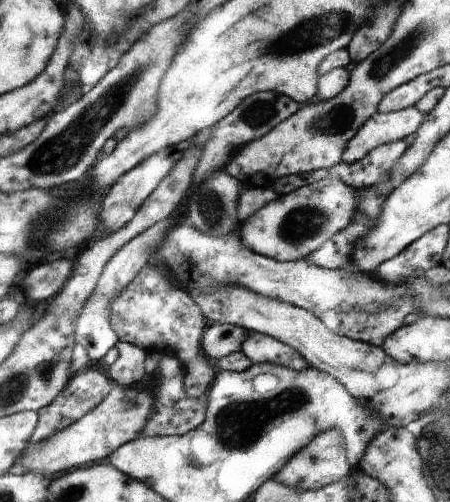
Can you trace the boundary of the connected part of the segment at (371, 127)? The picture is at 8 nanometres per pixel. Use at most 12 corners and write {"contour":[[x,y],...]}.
{"contour":[[415,106],[377,111],[346,145],[355,163],[379,145],[411,137],[425,121]]}

